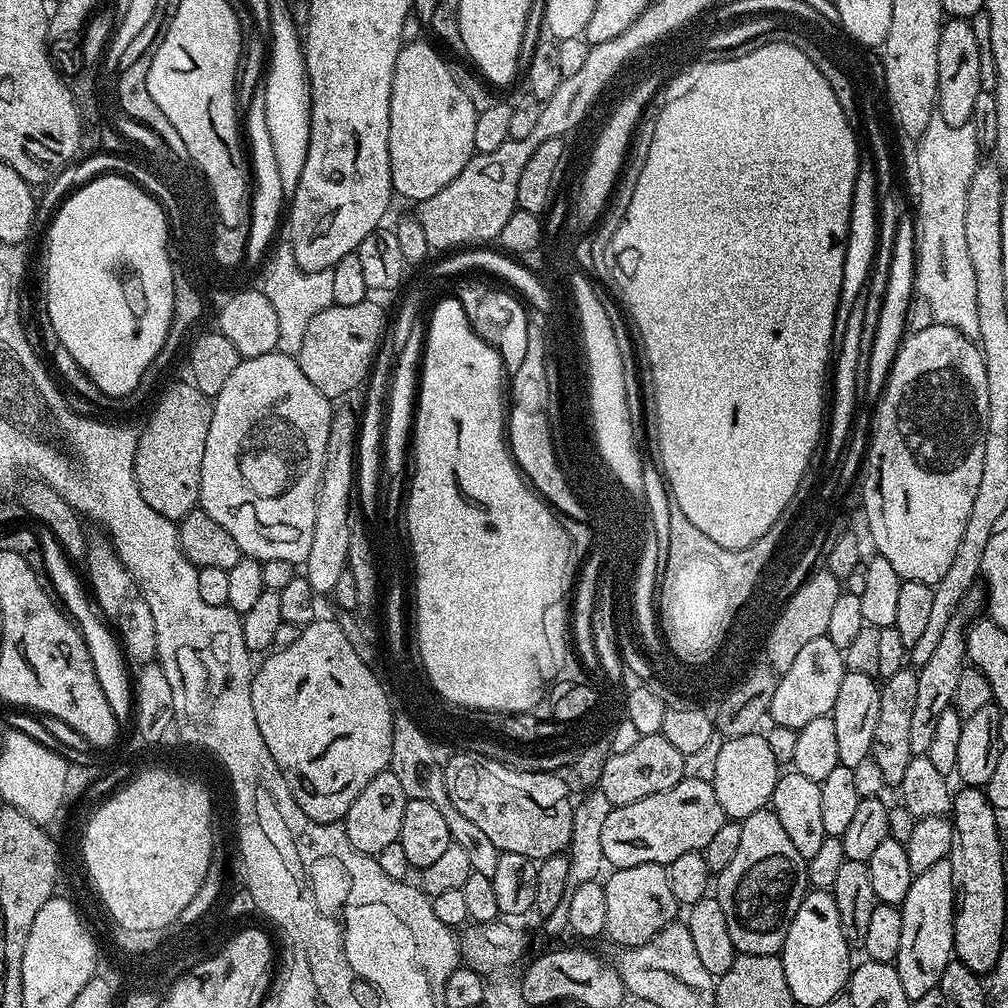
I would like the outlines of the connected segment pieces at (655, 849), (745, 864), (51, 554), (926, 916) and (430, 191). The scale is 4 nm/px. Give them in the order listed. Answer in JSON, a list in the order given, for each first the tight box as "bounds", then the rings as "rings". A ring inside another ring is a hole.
[{"bounds":[602,775,726,869],"rings":[[[689,775],[662,794],[638,798],[638,802],[613,806],[602,826],[602,854],[613,869],[663,864],[667,866],[687,852],[703,852],[705,846],[722,830],[726,817],[711,783]]]},{"bounds":[714,807,809,956],"rings":[[[771,807],[750,814],[739,821],[739,826],[742,838],[738,850],[734,859],[715,877],[714,895],[726,913],[730,942],[734,942],[737,953],[774,956],[785,947],[790,922],[804,893],[809,891],[808,865],[790,843],[786,829]]]},{"bounds":[39,530,134,722],"rings":[[[44,530],[39,533],[39,537],[40,549],[44,551],[46,570],[54,582],[56,596],[59,603],[66,609],[67,615],[80,629],[82,638],[86,642],[86,650],[90,650],[90,662],[94,662],[94,674],[98,674],[98,682],[102,685],[102,694],[106,694],[106,702],[110,702],[110,710],[114,710],[114,718],[117,722],[131,721],[134,716],[134,680],[130,672],[128,676],[130,664],[124,655],[124,649],[120,647],[120,641],[116,639],[115,632],[108,627],[99,611],[94,607],[82,580],[82,585],[80,585],[80,580],[76,577],[75,570],[72,569],[75,567],[60,549],[60,543],[56,541],[54,534]]]},{"bounds":[894,859,956,1001],"rings":[[[951,859],[937,862],[930,866],[930,870],[915,873],[899,910],[902,914],[902,946],[898,946],[894,963],[902,990],[906,990],[908,999],[914,1001],[940,987],[942,970],[946,970],[948,963],[954,959],[956,887]]]},{"bounds":[388,40,476,202],"rings":[[[416,40],[413,44],[405,43],[400,49],[398,60],[394,66],[394,82],[390,90],[390,130],[388,131],[388,149],[390,150],[390,174],[392,175],[392,191],[397,197],[405,196],[408,200],[419,202],[426,198],[434,198],[442,186],[450,186],[454,178],[461,174],[462,168],[470,162],[473,153],[476,152],[474,146],[474,122],[476,121],[476,111],[470,104],[469,98],[466,98],[462,91],[458,90],[457,83],[450,76],[449,61],[444,61],[430,45],[424,40]]]}]

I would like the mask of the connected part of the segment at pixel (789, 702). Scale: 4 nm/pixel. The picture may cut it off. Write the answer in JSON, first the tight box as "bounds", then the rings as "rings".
{"bounds":[768,636,845,730],"rings":[[[819,636],[814,638],[814,642],[801,650],[794,658],[794,662],[790,665],[790,670],[784,672],[776,682],[774,690],[774,698],[768,707],[768,716],[772,724],[778,726],[786,726],[799,730],[802,726],[806,726],[806,722],[814,722],[814,718],[822,718],[831,713],[834,702],[838,702],[838,689],[842,687],[842,678],[845,673],[844,653],[838,646],[834,646],[834,642],[830,642],[828,636]]]}

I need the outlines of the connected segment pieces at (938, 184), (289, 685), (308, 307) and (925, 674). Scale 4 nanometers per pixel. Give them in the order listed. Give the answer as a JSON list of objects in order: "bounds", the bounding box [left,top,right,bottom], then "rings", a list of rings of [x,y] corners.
[{"bounds":[914,114,982,342],"rings":[[[939,114],[933,115],[930,126],[926,126],[924,133],[918,137],[916,148],[916,176],[920,179],[920,197],[916,200],[916,212],[914,211],[914,219],[916,221],[916,292],[922,298],[926,298],[926,302],[930,302],[930,310],[934,310],[934,318],[937,324],[945,324],[954,330],[958,330],[962,335],[973,342],[979,341],[978,334],[978,290],[974,283],[974,266],[970,263],[969,247],[966,246],[966,194],[970,190],[970,180],[974,176],[977,165],[981,163],[980,151],[982,145],[976,136],[975,126],[969,122],[962,126],[950,126],[950,122],[946,122]]]},{"bounds":[250,618,394,824],"rings":[[[323,618],[313,620],[312,623],[300,630],[298,639],[292,645],[277,648],[261,660],[264,661],[261,664],[259,661],[252,677],[250,702],[254,702],[254,718],[258,722],[258,730],[262,730],[262,742],[266,742],[266,750],[270,750],[282,778],[286,778],[286,786],[290,786],[290,794],[294,794],[294,802],[298,802],[298,806],[302,806],[306,818],[310,818],[319,824],[335,824],[343,821],[344,816],[350,810],[350,806],[354,806],[354,798],[358,798],[358,794],[362,794],[362,790],[366,790],[366,786],[370,786],[370,782],[374,782],[374,778],[378,778],[378,774],[389,771],[392,762],[390,742],[394,734],[394,726],[392,725],[394,709],[392,709],[391,702],[388,701],[390,692],[385,681],[383,679],[380,681],[376,677],[375,671],[377,669],[373,665],[362,662],[362,658],[358,658],[354,646],[350,646],[350,636],[342,634],[342,630],[332,618],[329,620],[323,620]]]},{"bounds":[262,243,334,356],"rings":[[[291,243],[284,245],[271,253],[267,261],[268,273],[264,276],[262,290],[266,298],[270,298],[270,306],[274,306],[278,314],[278,346],[277,352],[284,352],[287,356],[296,356],[302,348],[302,338],[305,337],[306,326],[316,314],[333,305],[334,298],[334,274],[330,268],[326,270],[314,270],[307,272],[298,266],[294,258],[294,250]]]},{"bounds":[910,614,968,756],"rings":[[[957,614],[952,617],[950,626],[946,626],[937,648],[934,649],[934,655],[916,672],[918,694],[910,725],[910,750],[913,756],[928,753],[930,742],[934,742],[934,730],[938,726],[938,718],[942,718],[942,710],[952,707],[954,690],[958,690],[958,681],[968,659],[966,620],[963,620],[962,616]]]}]

